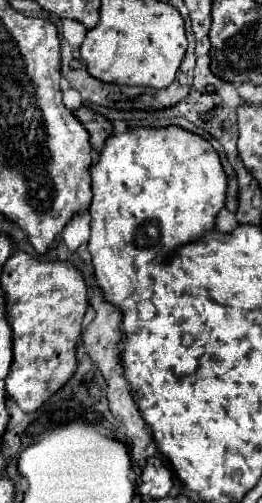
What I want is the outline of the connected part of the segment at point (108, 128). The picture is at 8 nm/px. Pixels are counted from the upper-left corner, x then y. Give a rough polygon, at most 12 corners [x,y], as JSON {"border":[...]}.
{"border":[[82,106],[76,118],[90,134],[90,144],[102,152],[114,126],[102,114]]}

